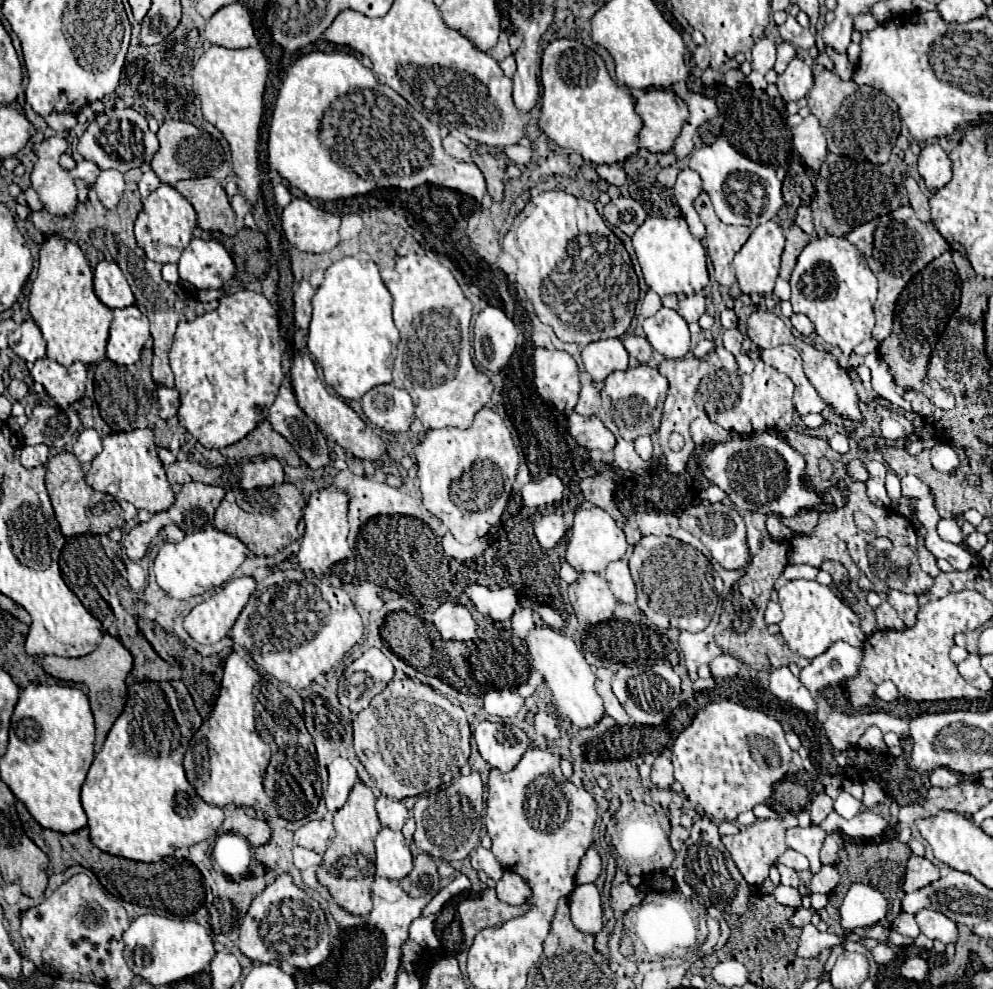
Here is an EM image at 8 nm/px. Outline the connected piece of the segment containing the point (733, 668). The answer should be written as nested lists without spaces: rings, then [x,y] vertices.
[[[720,654],[718,658],[714,658],[710,662],[710,670],[712,670],[714,678],[732,678],[732,676],[736,676],[738,666],[740,666],[740,660],[736,660],[730,654]]]

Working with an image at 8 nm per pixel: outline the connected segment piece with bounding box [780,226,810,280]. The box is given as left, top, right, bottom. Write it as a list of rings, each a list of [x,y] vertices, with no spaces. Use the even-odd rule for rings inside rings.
[[[792,226],[792,228],[786,230],[786,248],[784,248],[782,266],[780,266],[780,278],[782,280],[790,280],[796,258],[802,252],[802,248],[808,244],[808,240],[810,240],[810,236],[798,226]]]

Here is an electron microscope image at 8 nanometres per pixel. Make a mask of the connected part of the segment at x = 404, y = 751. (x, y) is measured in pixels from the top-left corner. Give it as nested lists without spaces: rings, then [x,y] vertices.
[[[396,672],[388,686],[378,696],[374,696],[370,706],[362,710],[352,724],[354,724],[354,748],[360,762],[374,778],[380,792],[394,800],[422,796],[439,790],[442,785],[449,784],[460,775],[460,768],[468,762],[470,756],[472,734],[464,710],[460,706],[454,706],[448,698],[440,696],[428,684],[408,678],[404,672]]]

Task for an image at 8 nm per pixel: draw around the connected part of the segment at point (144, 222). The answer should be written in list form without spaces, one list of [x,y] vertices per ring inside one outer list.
[[[160,184],[146,200],[144,208],[138,214],[136,220],[136,240],[138,246],[146,252],[146,256],[154,262],[166,264],[166,262],[178,262],[182,250],[192,240],[192,228],[196,226],[196,212],[192,204],[170,184]]]

